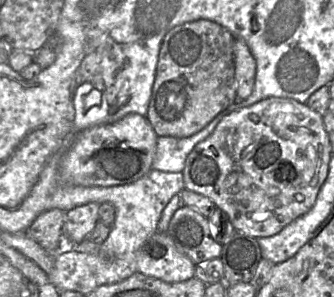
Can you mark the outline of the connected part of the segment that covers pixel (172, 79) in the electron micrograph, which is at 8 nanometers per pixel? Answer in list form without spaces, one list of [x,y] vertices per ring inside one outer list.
[[[199,19],[169,30],[158,55],[147,119],[158,137],[190,137],[236,100],[234,35],[211,20]]]

